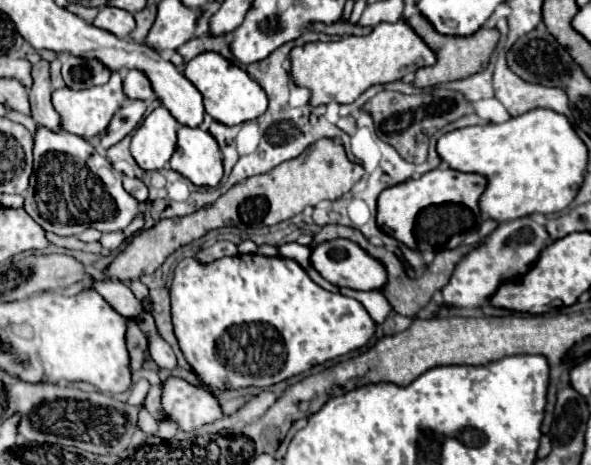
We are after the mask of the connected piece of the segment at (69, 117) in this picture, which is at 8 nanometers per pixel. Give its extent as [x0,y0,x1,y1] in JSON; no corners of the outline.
[53,73,125,139]

